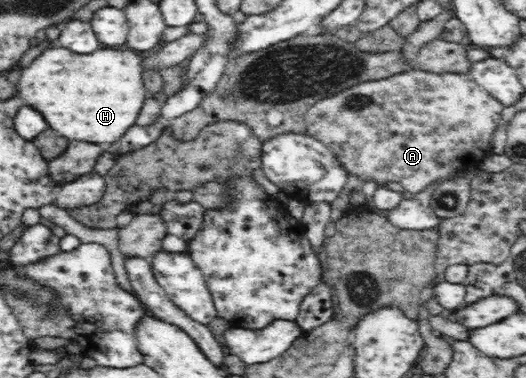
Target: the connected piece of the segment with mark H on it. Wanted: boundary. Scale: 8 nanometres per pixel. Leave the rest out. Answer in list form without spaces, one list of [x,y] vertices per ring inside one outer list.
[[[188,33],[171,42],[163,42],[157,51],[149,51],[147,55],[137,53],[137,50],[117,50],[109,47],[99,47],[89,55],[79,55],[70,49],[59,45],[41,51],[39,57],[34,59],[29,67],[23,68],[21,79],[17,84],[18,97],[25,106],[31,105],[33,109],[41,111],[59,135],[67,139],[81,139],[87,143],[115,143],[131,127],[141,111],[142,105],[149,96],[143,83],[143,73],[146,70],[160,71],[173,63],[186,63],[189,58],[204,44],[206,33]]]

